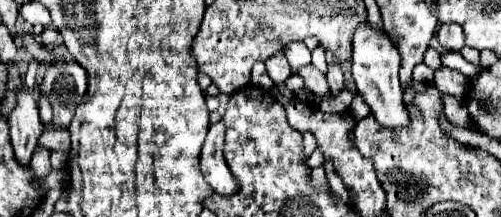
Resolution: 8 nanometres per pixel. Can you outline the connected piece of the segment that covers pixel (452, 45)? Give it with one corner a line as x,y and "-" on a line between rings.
441,24
437,30
437,40
445,50
461,50
465,46
463,28
459,24

